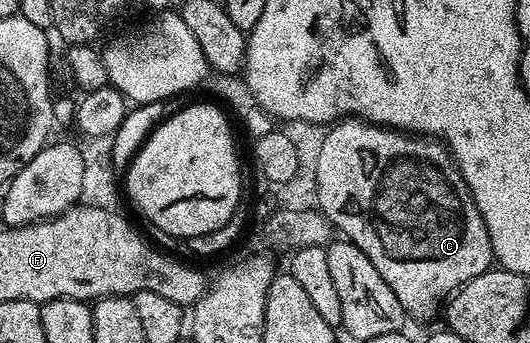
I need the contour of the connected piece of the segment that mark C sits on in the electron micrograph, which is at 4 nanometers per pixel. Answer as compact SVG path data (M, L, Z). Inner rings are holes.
M344 118L330 125L326 129L318 155L315 198L318 211L327 217L332 229L339 231L340 228L343 231L340 233L358 246L365 254L365 258L369 258L369 262L373 262L373 266L377 266L377 274L381 274L381 278L385 278L385 282L389 282L389 290L393 290L393 294L397 294L397 302L401 302L404 313L410 319L412 316L415 320L431 320L438 312L440 315L448 297L492 267L493 257L489 242L489 230L473 202L473 194L469 190L465 178L459 172L459 168L455 165L455 159L448 152L447 145L434 138L420 138L415 134L404 134L382 124L368 124L366 120L358 118Z

